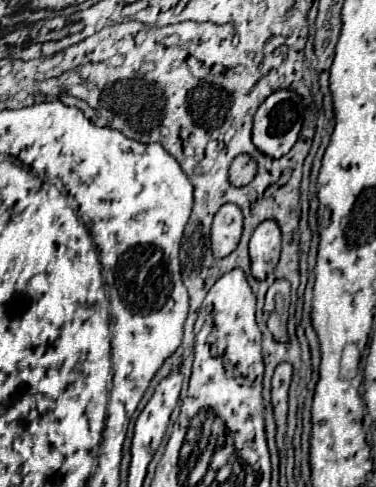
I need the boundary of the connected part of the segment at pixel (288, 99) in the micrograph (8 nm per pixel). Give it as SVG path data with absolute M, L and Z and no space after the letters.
M276 90L274 94L270 94L260 104L260 108L254 116L252 142L266 156L280 158L286 152L290 152L290 148L298 140L300 130L302 130L302 122L304 122L304 100L302 100L302 96L298 96L296 92L290 92L290 90Z

